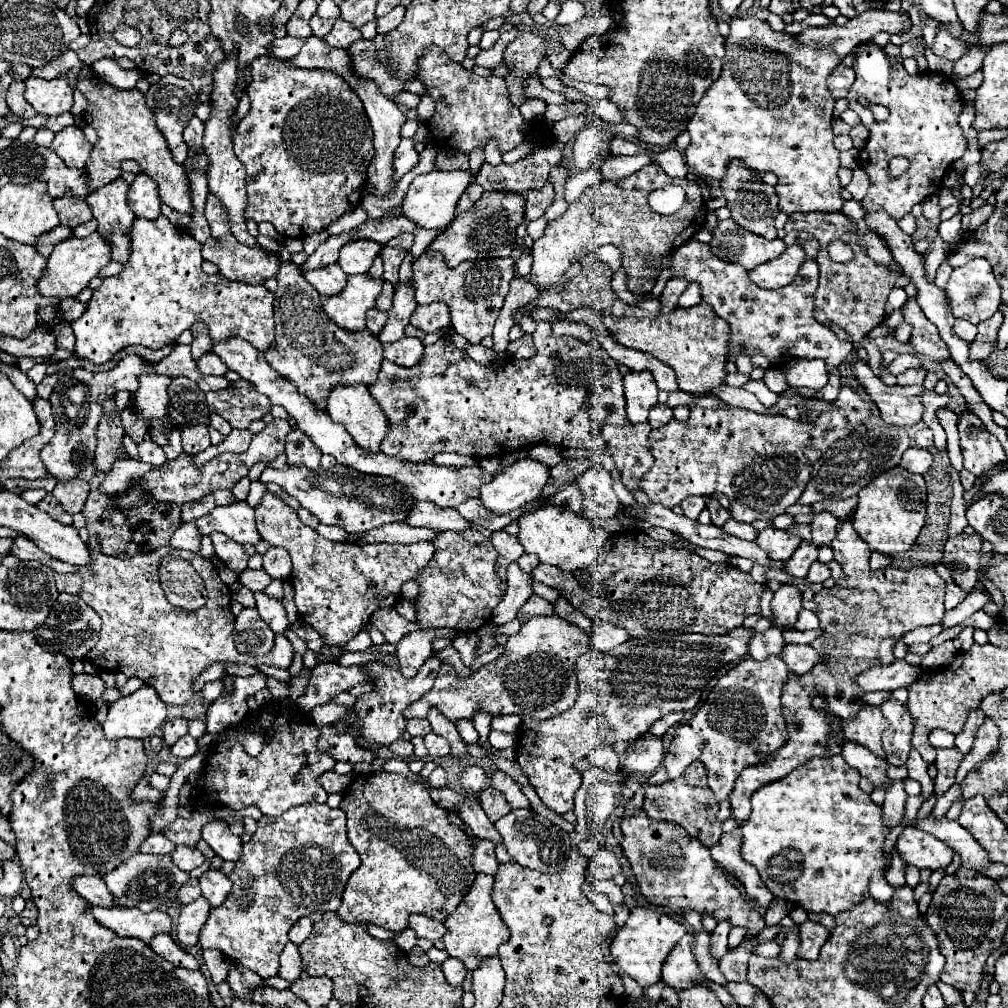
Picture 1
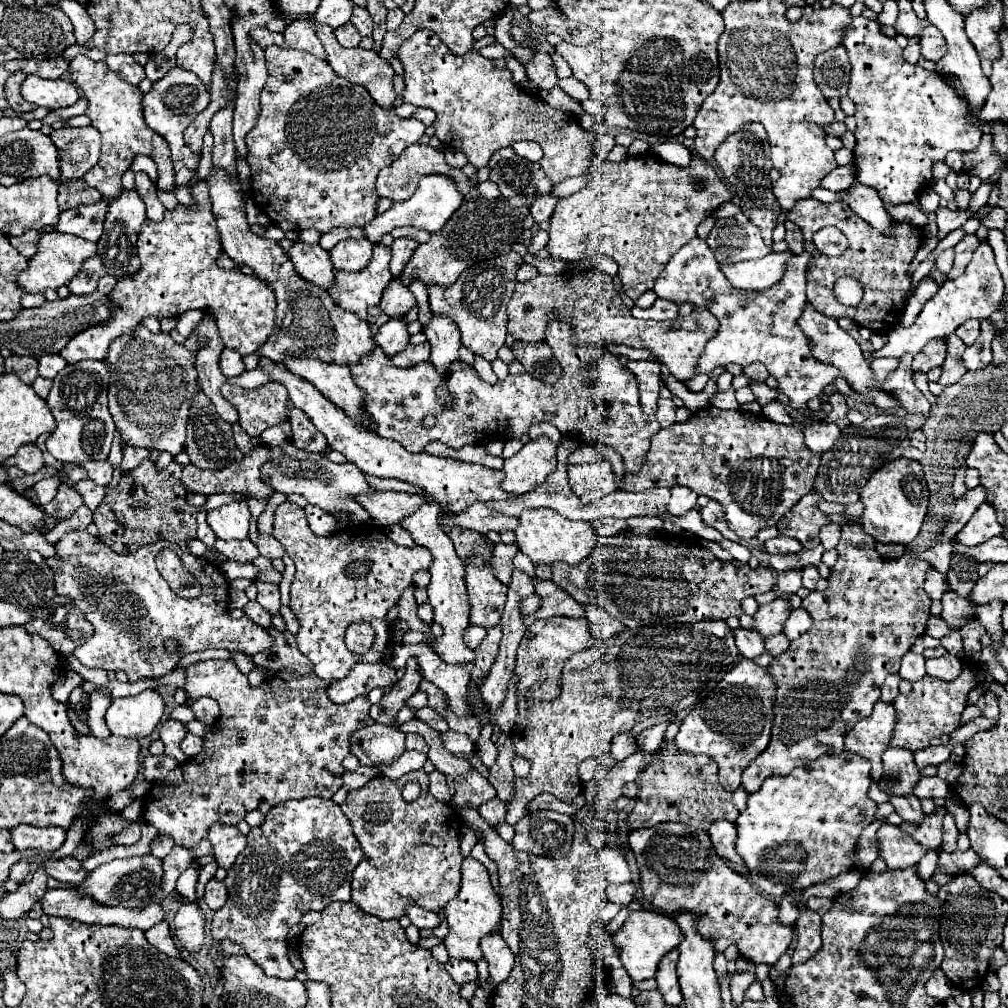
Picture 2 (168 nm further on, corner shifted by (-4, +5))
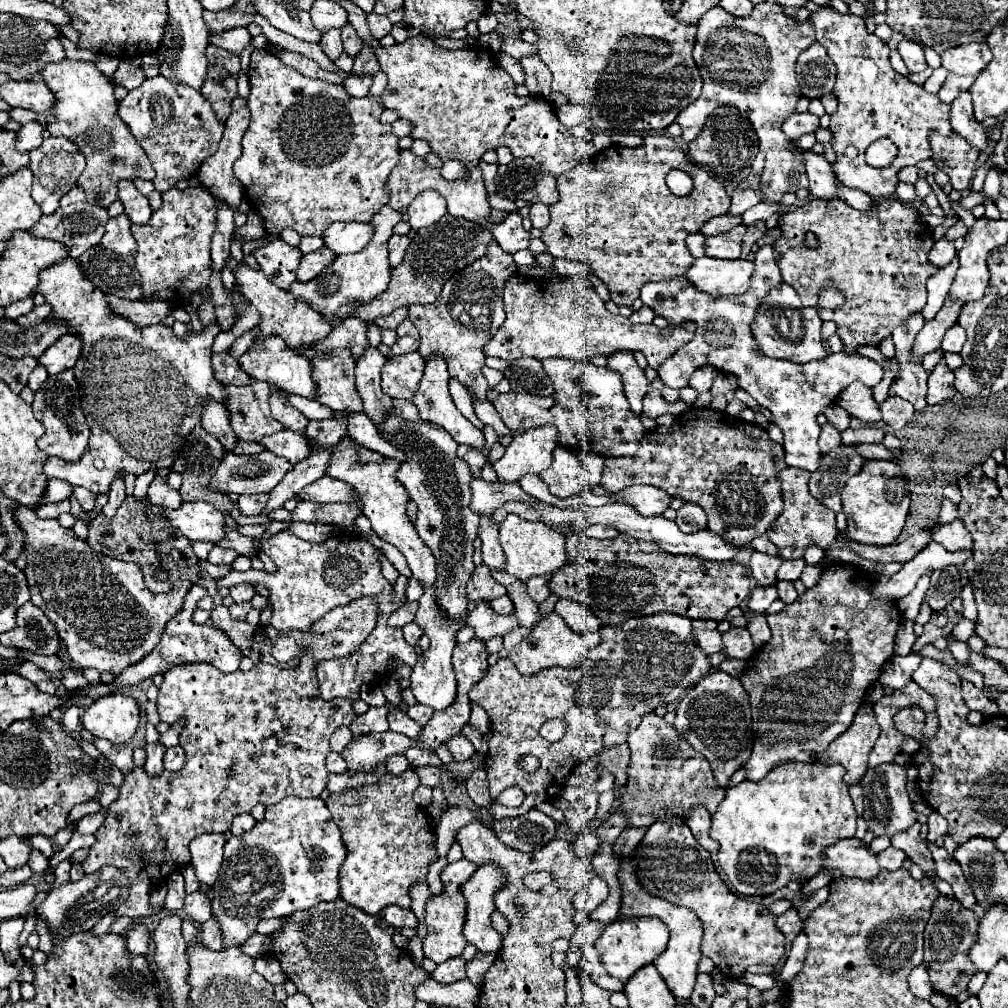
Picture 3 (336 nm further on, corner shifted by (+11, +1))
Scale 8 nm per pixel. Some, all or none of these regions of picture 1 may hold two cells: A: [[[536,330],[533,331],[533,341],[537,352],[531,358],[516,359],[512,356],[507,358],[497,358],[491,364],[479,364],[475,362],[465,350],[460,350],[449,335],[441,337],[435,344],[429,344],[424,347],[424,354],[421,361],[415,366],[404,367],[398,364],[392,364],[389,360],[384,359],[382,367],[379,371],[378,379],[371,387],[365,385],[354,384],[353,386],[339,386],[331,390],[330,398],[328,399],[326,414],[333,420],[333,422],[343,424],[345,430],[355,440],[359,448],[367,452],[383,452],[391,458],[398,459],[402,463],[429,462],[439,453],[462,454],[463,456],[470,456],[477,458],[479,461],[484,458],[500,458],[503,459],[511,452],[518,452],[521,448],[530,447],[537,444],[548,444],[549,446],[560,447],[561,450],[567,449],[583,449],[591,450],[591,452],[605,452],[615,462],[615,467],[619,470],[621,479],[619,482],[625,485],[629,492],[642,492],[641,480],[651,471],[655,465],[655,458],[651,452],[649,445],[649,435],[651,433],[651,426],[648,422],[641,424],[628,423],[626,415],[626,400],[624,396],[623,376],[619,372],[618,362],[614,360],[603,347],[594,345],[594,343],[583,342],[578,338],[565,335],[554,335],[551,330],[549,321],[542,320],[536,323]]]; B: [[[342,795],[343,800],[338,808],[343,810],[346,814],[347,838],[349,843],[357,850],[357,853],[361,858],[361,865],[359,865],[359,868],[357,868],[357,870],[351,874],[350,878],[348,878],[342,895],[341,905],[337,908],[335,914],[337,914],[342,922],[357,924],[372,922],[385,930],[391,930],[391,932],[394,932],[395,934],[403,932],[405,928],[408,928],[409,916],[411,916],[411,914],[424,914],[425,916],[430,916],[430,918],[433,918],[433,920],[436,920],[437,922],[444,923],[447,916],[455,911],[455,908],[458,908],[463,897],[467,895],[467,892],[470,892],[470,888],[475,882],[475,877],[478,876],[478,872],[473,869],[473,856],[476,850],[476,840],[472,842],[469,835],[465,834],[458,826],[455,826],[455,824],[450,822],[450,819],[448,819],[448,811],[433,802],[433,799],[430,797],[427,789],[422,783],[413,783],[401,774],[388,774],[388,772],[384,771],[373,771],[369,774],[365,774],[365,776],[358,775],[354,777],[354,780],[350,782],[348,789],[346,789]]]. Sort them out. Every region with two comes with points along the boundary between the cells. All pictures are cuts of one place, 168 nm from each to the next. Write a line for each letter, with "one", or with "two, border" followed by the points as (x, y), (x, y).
A: two, border (368, 387), (370, 395), (389, 422), (389, 429), (379, 446), (380, 451)
B: one

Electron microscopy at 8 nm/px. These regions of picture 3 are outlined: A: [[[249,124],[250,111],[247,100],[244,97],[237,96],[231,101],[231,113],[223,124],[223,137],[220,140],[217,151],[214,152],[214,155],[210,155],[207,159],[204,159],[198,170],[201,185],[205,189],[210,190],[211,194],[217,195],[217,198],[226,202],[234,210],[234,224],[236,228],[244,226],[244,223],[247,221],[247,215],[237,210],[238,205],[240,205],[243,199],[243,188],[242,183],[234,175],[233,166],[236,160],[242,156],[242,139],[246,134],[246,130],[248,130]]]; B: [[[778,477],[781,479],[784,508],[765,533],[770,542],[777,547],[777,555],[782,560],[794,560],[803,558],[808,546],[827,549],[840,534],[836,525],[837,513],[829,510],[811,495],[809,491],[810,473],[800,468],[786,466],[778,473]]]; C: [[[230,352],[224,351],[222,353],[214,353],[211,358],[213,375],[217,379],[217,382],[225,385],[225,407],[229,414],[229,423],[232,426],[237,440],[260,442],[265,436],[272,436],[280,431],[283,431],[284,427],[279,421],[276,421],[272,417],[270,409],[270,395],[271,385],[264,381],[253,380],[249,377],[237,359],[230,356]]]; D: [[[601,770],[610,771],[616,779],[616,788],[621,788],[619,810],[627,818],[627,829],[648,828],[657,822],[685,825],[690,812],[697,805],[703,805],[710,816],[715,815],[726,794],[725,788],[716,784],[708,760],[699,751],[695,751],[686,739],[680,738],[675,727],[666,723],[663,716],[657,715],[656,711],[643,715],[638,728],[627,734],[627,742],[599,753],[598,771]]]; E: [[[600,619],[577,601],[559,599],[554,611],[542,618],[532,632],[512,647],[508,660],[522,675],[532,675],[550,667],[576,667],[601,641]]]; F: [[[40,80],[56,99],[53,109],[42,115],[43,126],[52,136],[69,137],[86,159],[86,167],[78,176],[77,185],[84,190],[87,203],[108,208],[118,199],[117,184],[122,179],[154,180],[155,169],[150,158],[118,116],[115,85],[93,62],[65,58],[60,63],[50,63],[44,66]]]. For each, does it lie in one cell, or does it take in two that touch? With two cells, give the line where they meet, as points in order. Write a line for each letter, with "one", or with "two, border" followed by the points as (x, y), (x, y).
A: one
B: one
C: two, border (253, 381), (242, 385), (227, 384), (225, 386)
D: two, border (627, 742), (630, 759), (626, 769), (626, 782), (620, 787)
E: two, border (554, 610), (565, 624), (573, 630), (578, 632), (598, 632)
F: one

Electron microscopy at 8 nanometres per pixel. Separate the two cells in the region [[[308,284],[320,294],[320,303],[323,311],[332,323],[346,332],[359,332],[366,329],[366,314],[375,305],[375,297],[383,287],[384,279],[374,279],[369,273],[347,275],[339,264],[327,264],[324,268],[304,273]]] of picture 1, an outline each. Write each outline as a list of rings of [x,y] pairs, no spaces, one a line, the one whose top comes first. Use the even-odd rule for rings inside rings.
[[[327,264],[324,268],[304,273],[308,284],[322,296],[338,296],[347,286],[348,275],[339,264]]]
[[[369,273],[348,275],[347,286],[338,296],[320,295],[323,311],[332,323],[346,332],[366,329],[366,314],[375,305],[375,297],[384,279],[374,279]]]

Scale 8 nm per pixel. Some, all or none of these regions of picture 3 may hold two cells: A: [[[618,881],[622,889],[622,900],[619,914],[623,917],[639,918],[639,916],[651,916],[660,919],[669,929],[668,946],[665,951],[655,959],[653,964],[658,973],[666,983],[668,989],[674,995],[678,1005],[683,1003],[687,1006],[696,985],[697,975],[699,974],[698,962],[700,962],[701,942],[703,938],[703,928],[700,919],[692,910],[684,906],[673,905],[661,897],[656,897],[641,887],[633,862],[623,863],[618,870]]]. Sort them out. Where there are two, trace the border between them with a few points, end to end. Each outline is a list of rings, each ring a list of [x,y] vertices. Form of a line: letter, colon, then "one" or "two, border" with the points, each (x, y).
A: one

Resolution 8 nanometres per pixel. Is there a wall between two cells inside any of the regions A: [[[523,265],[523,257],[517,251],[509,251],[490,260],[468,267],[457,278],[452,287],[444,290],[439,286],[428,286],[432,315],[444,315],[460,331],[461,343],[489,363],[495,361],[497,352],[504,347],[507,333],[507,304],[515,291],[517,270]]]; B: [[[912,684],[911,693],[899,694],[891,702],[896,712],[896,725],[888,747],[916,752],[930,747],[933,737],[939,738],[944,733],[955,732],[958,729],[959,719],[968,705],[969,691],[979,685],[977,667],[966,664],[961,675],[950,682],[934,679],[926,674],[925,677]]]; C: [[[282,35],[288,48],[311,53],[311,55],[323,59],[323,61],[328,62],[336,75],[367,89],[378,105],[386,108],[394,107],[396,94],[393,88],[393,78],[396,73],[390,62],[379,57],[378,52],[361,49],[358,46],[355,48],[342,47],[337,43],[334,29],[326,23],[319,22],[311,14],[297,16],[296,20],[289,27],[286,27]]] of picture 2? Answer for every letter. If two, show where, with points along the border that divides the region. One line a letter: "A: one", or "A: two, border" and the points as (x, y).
A: one
B: one
C: two, border (296, 20), (303, 19), (311, 23), (318, 40), (322, 44), (327, 61)

